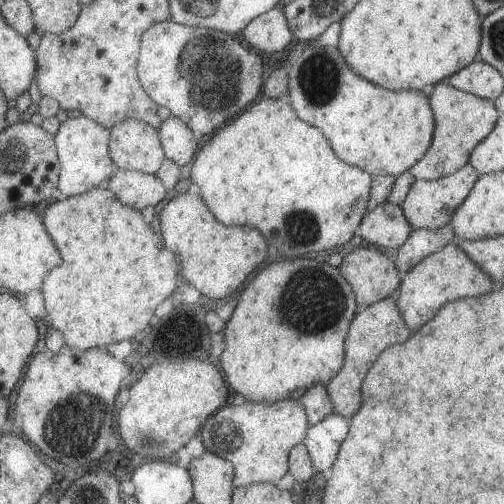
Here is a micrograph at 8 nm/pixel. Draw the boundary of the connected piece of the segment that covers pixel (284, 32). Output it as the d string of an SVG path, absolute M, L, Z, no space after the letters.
M276 6L273 10L253 20L243 32L242 37L248 46L255 47L257 51L275 54L275 52L285 50L285 48L293 42L293 35L290 24L288 23L288 18L285 16L285 11L277 10Z

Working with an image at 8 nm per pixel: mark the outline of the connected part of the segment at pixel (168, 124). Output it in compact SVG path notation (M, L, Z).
M172 114L162 123L160 128L163 148L166 156L174 160L179 166L189 164L195 154L198 154L199 135L179 117Z

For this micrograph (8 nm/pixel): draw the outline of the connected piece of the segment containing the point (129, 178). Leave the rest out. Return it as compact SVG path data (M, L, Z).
M117 169L106 186L126 205L139 210L149 204L157 206L168 190L158 174L127 169Z

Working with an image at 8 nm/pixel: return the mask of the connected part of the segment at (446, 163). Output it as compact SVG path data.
M445 82L434 85L429 97L437 123L434 139L430 150L410 171L416 179L434 181L455 174L470 163L474 148L494 131L501 112L496 101L468 93Z

